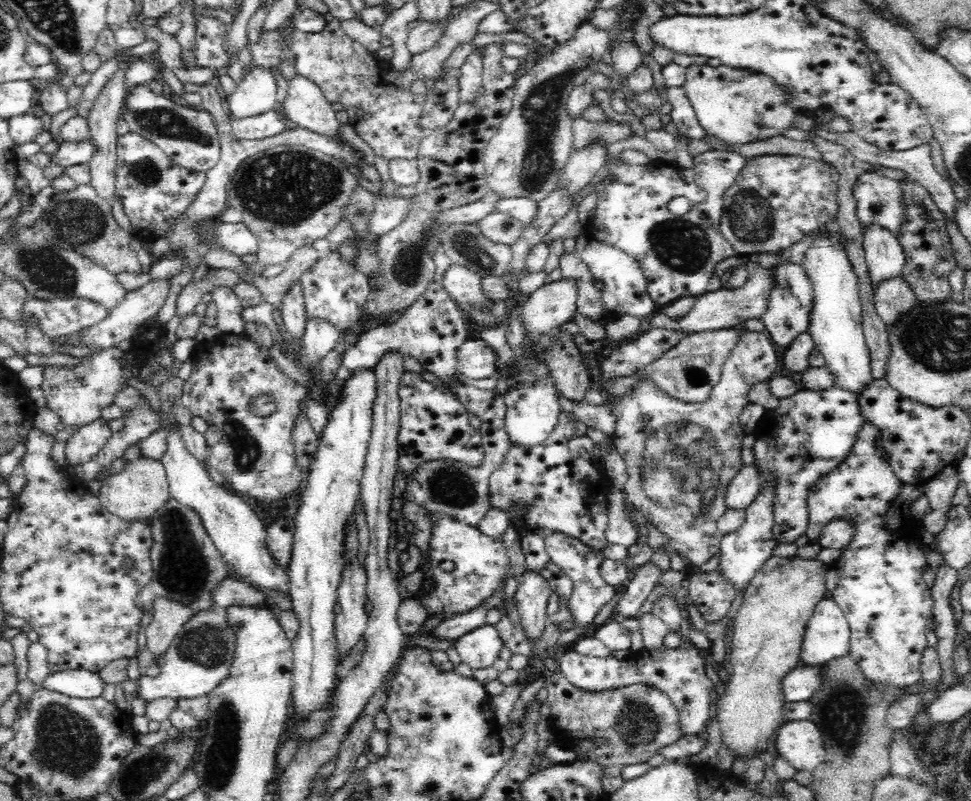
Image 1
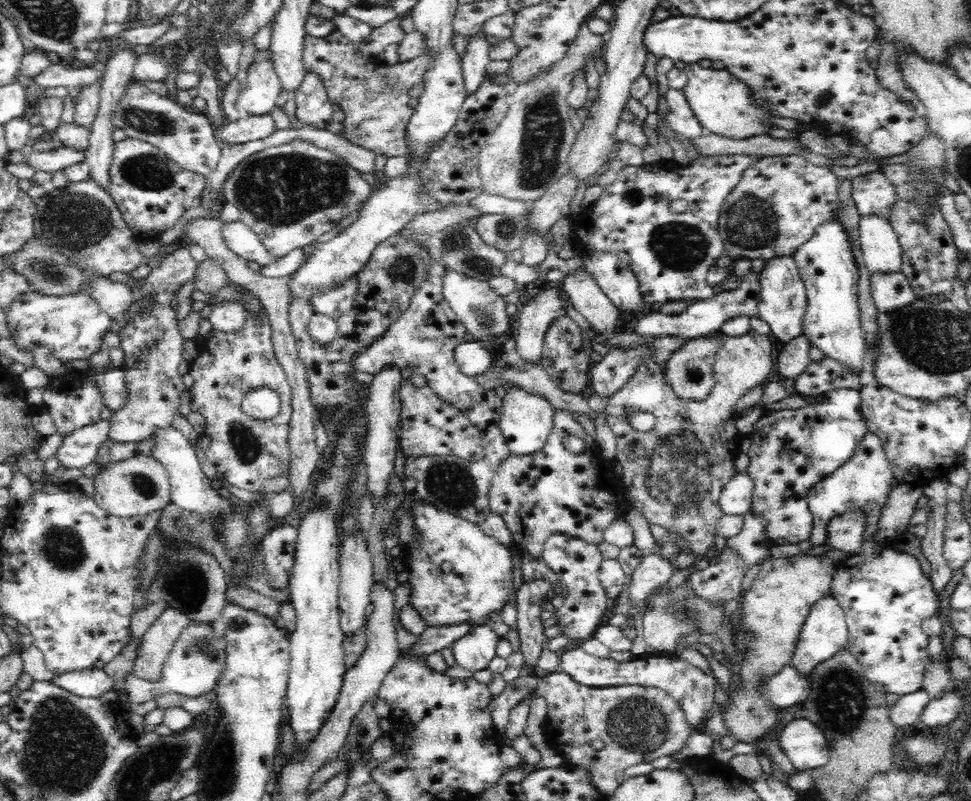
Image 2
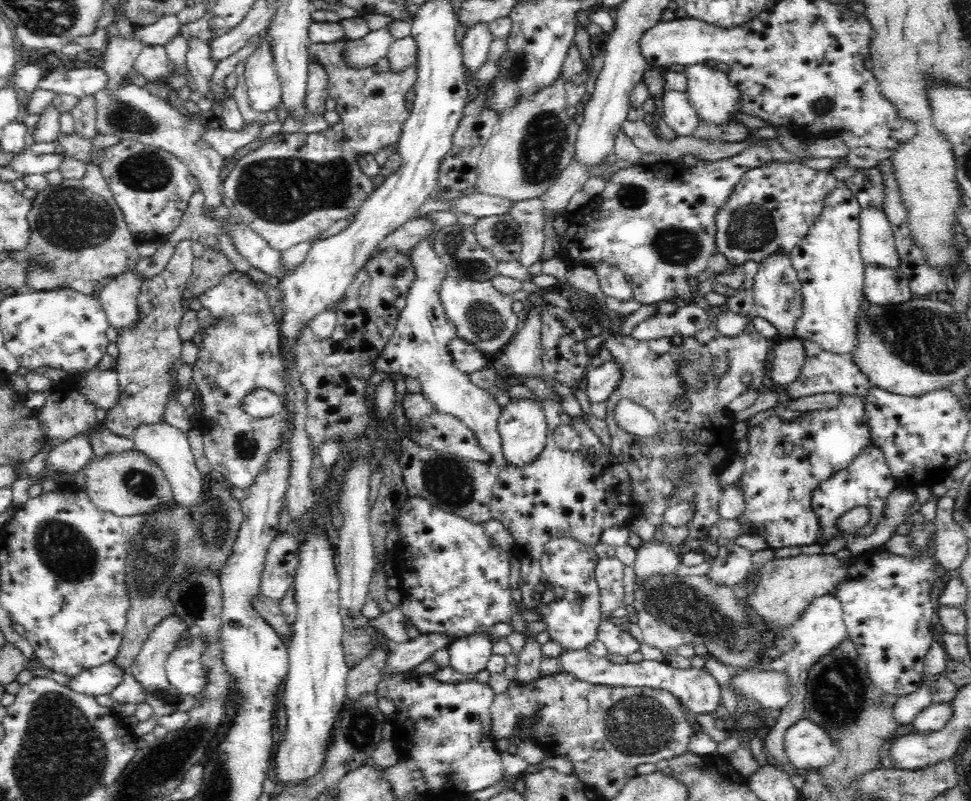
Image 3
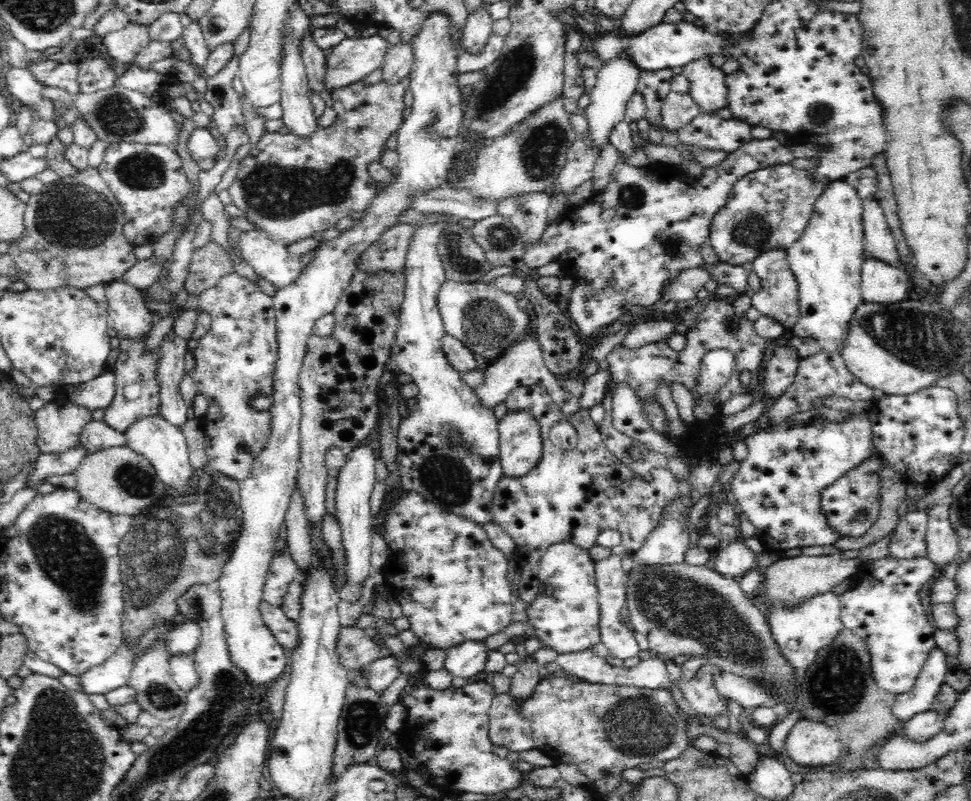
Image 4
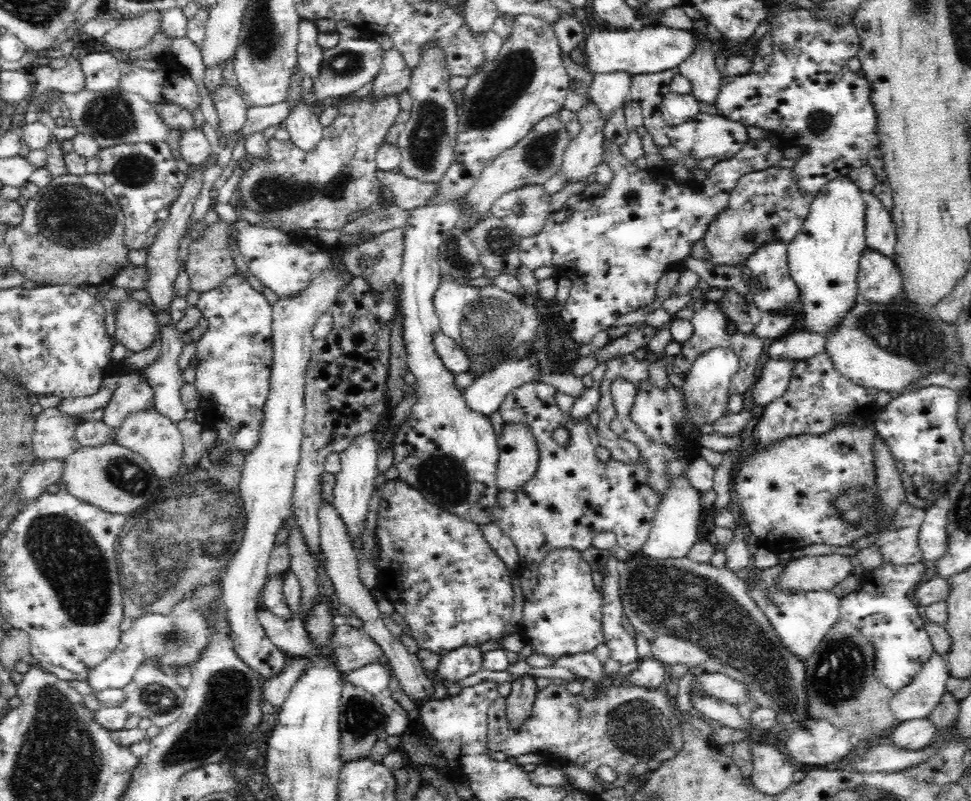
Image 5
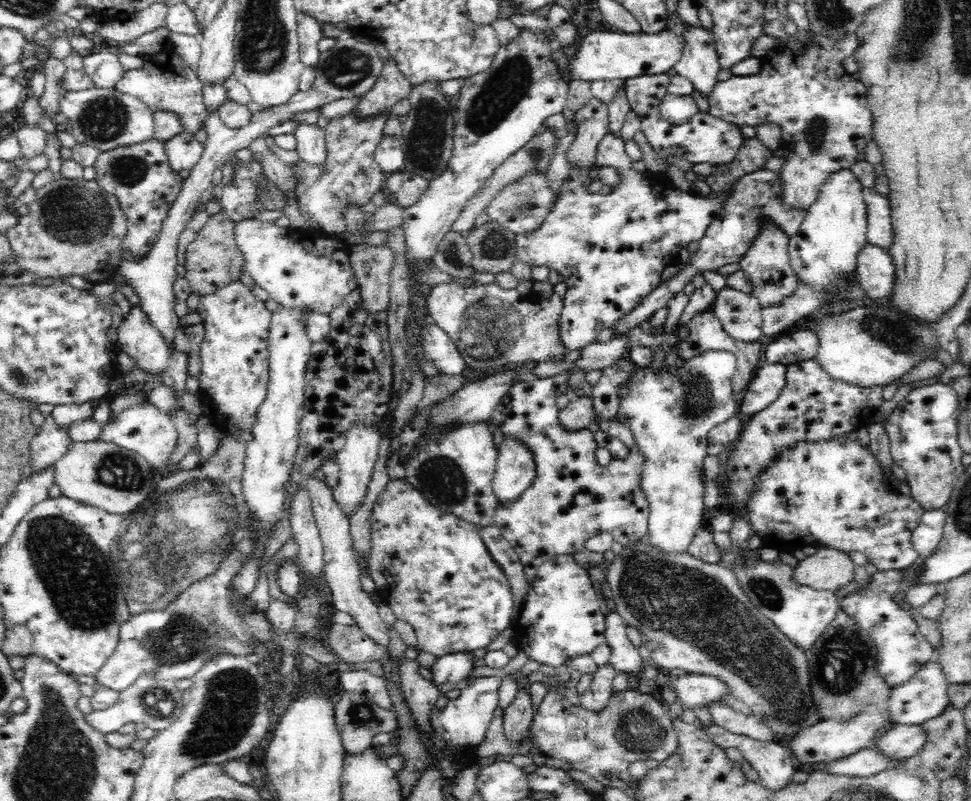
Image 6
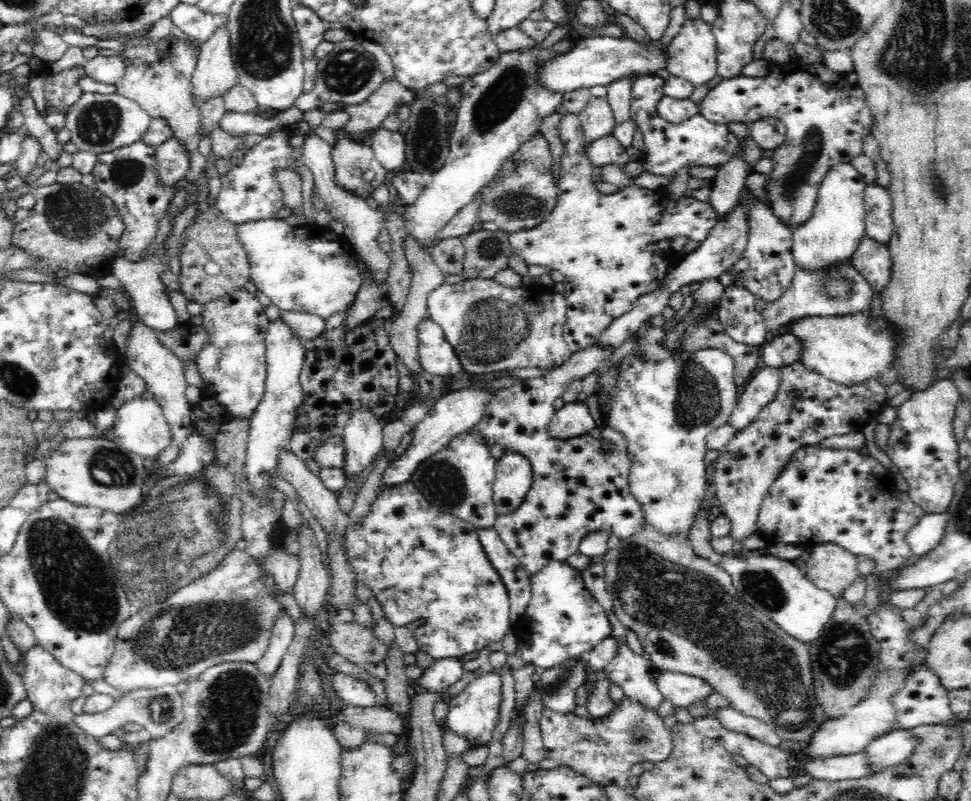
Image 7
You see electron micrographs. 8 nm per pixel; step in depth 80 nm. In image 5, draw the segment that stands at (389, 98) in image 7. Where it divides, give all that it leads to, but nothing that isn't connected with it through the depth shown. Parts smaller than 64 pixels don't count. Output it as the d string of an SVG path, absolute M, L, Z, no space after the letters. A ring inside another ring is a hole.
M391 49L383 54L383 66L373 80L372 95L376 99L404 94L410 84L411 70L400 51Z

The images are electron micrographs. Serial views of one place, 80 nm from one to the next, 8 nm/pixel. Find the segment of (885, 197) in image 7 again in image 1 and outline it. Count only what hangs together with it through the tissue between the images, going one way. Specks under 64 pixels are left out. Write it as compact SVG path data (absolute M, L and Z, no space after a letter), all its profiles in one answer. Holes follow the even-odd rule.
M877 224L866 226L863 231L863 249L874 289L885 280L903 277L907 258L893 232Z

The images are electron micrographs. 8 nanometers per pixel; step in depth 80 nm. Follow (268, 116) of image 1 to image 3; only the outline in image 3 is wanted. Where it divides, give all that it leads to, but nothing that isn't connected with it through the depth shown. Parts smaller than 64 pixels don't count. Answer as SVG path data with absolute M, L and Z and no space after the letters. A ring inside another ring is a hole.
M260 121L245 123L240 131L207 127L198 141L212 145L220 155L228 158L236 150L253 143L263 128L266 128L266 124Z

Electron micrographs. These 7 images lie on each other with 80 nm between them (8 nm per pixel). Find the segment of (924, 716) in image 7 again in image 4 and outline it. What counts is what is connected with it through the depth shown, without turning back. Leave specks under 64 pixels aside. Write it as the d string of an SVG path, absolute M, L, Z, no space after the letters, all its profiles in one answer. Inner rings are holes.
M934 647L924 668L920 671L910 692L895 695L891 711L900 722L910 720L914 715L931 709L934 697L937 695L950 664L950 656L940 647Z

